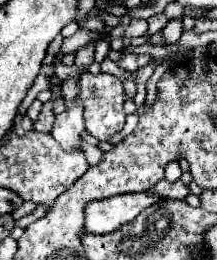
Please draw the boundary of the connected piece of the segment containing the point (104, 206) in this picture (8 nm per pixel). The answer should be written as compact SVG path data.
M133 193L133 195L119 195L119 197L91 201L85 205L83 233L85 235L113 233L121 225L131 223L145 207L153 205L157 199L159 197L151 197L149 193Z

